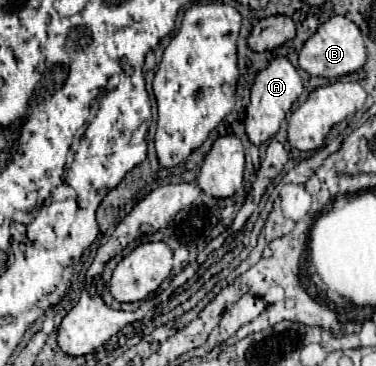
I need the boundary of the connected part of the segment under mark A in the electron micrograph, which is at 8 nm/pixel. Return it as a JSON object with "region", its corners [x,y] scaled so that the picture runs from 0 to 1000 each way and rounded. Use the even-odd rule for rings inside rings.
{"region":[[[731,156],[705,189],[694,189],[668,232],[668,281],[657,287],[657,314],[652,314],[662,385],[678,396],[694,396],[721,374],[731,374],[747,331],[758,325],[763,303],[774,298],[774,287],[790,276],[801,254],[806,254],[801,210],[763,156]]]}

